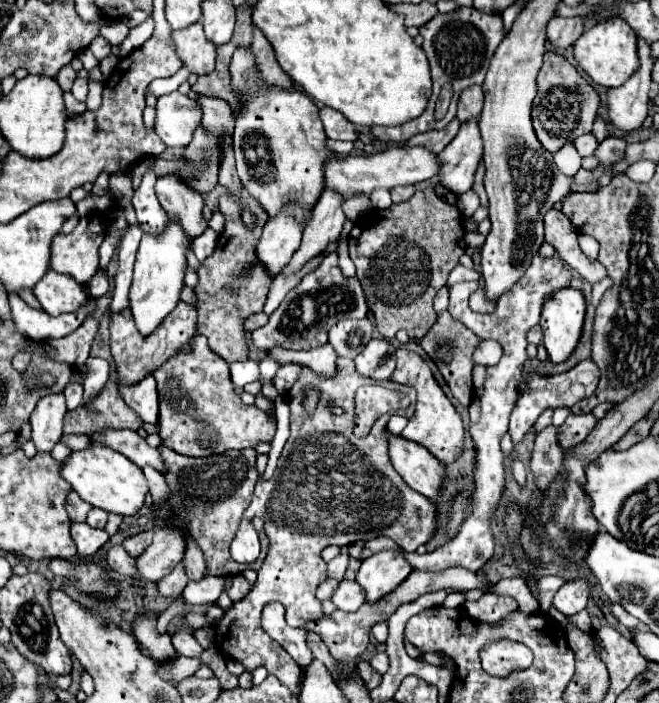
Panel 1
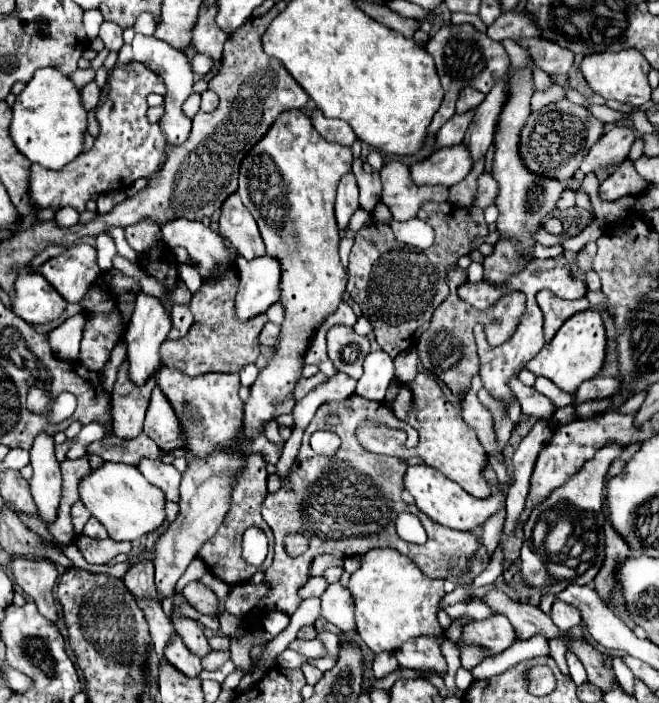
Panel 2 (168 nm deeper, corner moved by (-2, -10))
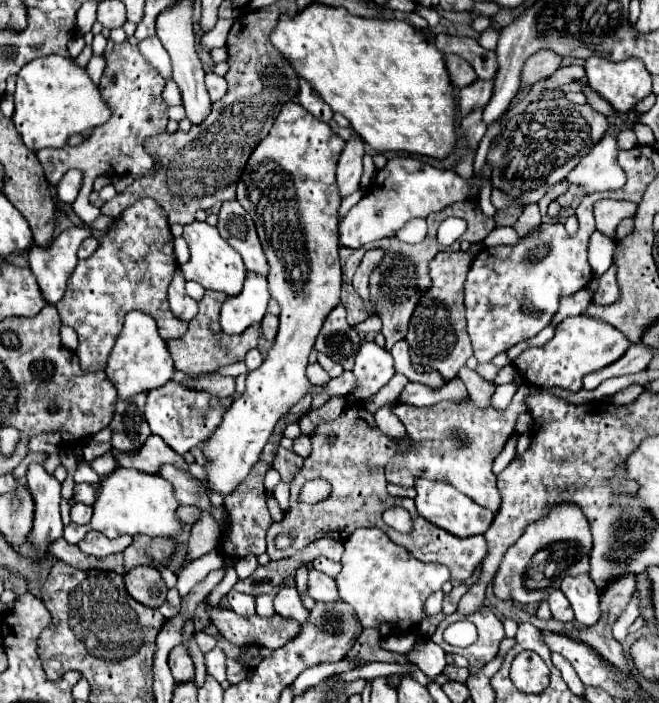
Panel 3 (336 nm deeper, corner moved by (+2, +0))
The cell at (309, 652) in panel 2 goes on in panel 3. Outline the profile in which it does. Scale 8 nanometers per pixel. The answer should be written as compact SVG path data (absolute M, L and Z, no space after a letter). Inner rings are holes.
M208 599L204 603L206 603L206 613L210 621L216 625L216 629L220 631L220 635L236 643L238 647L256 643L260 647L278 649L280 645L286 645L288 641L292 641L296 633L300 633L300 625L296 621L286 621L280 615L274 615L268 619L258 615L240 617L232 609L226 609L220 605L212 607Z

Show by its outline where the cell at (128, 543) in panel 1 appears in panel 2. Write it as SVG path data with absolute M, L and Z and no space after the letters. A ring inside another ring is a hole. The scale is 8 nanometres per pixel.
M142 559L138 563L134 563L126 577L124 583L128 587L128 591L136 597L136 599L154 599L154 601L162 601L164 597L156 591L154 585L154 565L148 559Z

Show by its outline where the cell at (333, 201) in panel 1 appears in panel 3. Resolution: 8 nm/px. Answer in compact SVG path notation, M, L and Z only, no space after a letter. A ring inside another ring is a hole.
M354 137L346 143L336 171L336 181L340 189L340 197L348 197L360 187L360 175L362 175L362 157L364 157L364 141L360 137Z

